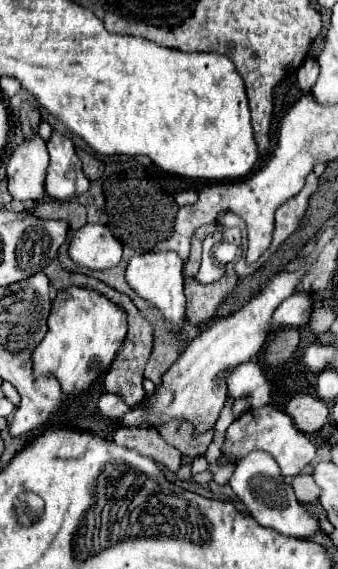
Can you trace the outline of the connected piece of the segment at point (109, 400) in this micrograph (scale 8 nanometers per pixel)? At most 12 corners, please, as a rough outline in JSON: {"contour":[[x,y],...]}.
{"contour":[[114,394],[98,400],[98,416],[118,420],[130,406]]}

